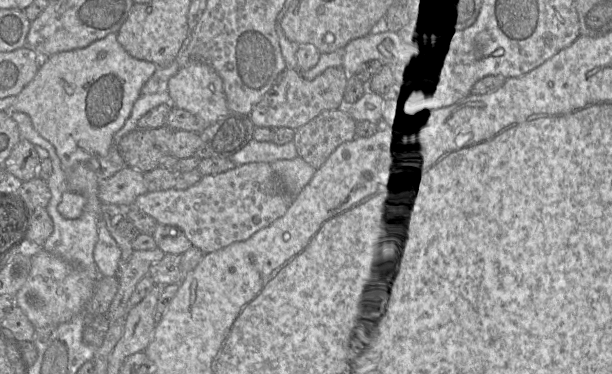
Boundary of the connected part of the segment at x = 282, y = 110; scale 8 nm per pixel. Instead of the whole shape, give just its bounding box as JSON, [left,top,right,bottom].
[250,67,350,130]

